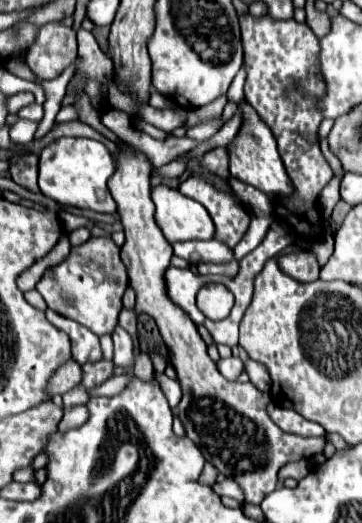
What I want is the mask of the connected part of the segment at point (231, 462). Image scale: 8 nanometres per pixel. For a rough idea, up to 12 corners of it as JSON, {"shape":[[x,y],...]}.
{"shape":[[144,153],[108,189],[136,311],[154,317],[184,393],[186,435],[248,503],[324,437],[284,433],[238,357],[210,359],[170,301]]}

